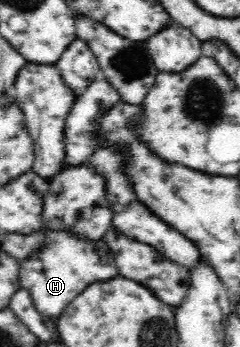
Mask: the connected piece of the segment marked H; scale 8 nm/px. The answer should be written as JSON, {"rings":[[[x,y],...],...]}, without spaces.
{"rings":[[[61,230],[50,231],[47,246],[20,262],[20,284],[30,294],[35,308],[45,317],[59,317],[63,309],[95,281],[107,281],[119,271],[115,267],[113,252],[101,240],[91,241]]]}

